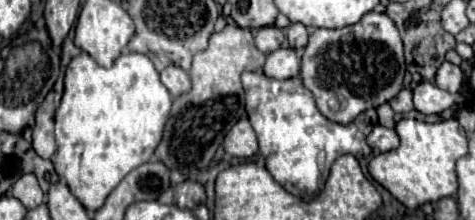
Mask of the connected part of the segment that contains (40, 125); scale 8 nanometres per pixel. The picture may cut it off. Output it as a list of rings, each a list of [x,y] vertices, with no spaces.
[[[54,91],[49,92],[41,108],[37,110],[33,126],[32,148],[41,158],[51,158],[55,154],[55,136],[53,136],[53,114],[58,105],[54,101]]]

